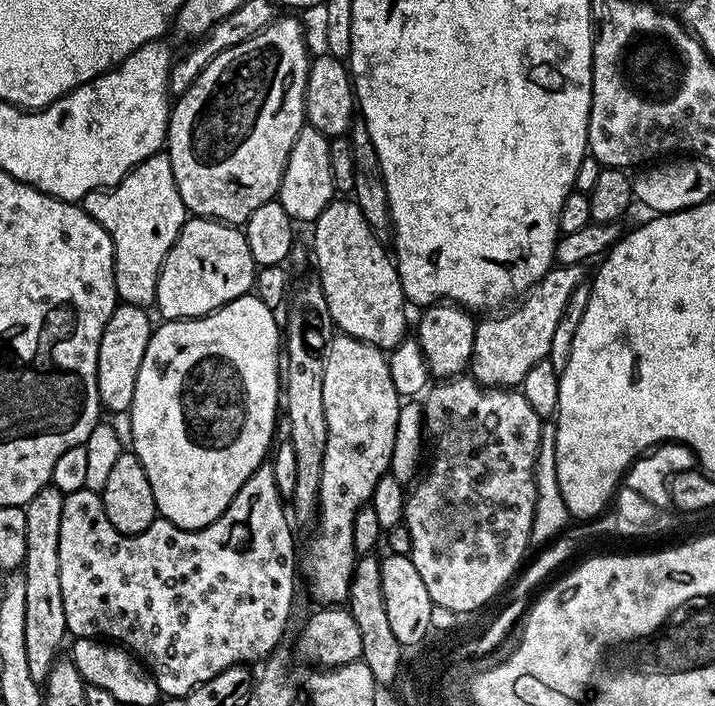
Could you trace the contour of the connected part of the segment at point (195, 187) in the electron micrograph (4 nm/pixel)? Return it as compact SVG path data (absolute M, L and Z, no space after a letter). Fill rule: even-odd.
M288 14L285 16L288 16L285 20L280 20L280 18L273 19L268 27L264 28L256 36L253 36L252 39L242 42L238 46L230 46L226 50L222 50L222 54L215 56L203 68L192 85L185 92L179 93L177 100L180 101L177 104L175 101L171 105L168 118L168 135L166 137L166 155L172 163L174 178L178 186L178 194L180 195L180 203L187 211L188 208L192 211L189 213L193 217L218 220L222 224L233 226L243 226L250 218L250 214L254 214L254 210L258 210L258 206L262 206L268 200L273 199L280 191L280 179L284 173L284 167L288 161L290 150L294 146L294 138L298 138L298 134L306 126L304 119L304 95L306 94L308 66L310 63L308 48L303 44L304 32L300 29L299 22L292 17L295 15Z

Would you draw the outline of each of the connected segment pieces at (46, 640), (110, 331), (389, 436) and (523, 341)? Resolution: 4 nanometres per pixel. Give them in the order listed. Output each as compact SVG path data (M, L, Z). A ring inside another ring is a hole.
M49 486L38 490L38 494L34 494L34 498L30 498L30 502L23 507L26 514L26 554L22 565L26 578L26 662L30 666L30 674L38 682L47 681L48 672L61 655L60 647L68 632L66 610L62 606L62 574L58 574L58 542L62 534L64 498L63 491L59 492L55 486Z
M120 302L114 314L110 314L110 322L106 322L106 330L98 346L98 398L105 413L127 413L131 409L138 370L142 366L142 354L146 354L146 346L154 331L154 323L148 314L143 308Z
M333 335L327 341L324 354L324 377L322 378L322 406L326 406L326 450L322 458L322 482L318 501L316 533L308 544L308 557L302 564L308 567L308 592L324 606L340 606L347 601L352 585L352 571L358 559L354 546L354 518L358 510L371 501L378 478L389 471L392 451L396 441L396 427L402 398L394 390L390 379L387 355L381 349L362 342L353 336Z
M583 264L554 266L535 286L528 289L519 303L512 306L517 308L509 307L499 314L484 318L489 320L481 319L474 334L470 365L472 379L486 388L515 389L526 378L530 366L548 359L550 342L554 339L554 330L562 318L562 310L566 310L566 302L572 291L579 284L585 283L584 271L586 268Z

